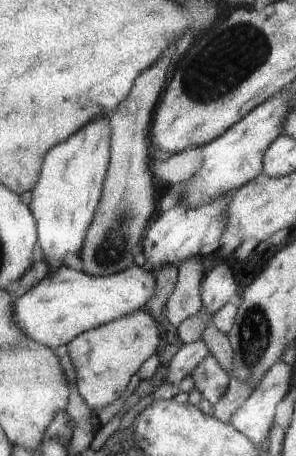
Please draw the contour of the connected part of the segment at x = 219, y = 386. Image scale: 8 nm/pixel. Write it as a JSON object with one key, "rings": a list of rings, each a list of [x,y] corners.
{"rings":[[[211,354],[193,368],[191,376],[194,390],[199,391],[201,398],[207,400],[210,405],[216,404],[225,395],[229,377],[217,365]]]}

